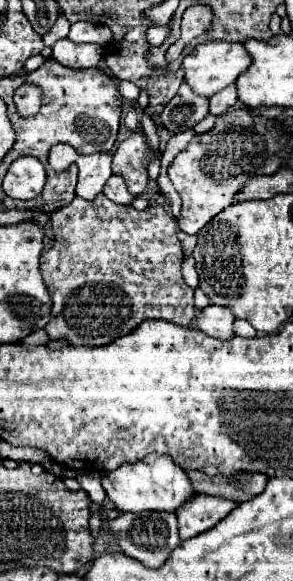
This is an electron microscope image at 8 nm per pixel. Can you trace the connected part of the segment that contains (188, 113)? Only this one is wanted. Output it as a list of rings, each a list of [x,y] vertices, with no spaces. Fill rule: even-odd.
[[[183,82],[173,100],[163,108],[161,120],[171,134],[179,134],[201,122],[209,112],[207,108],[209,108],[209,98],[197,96],[189,88],[189,84]]]

